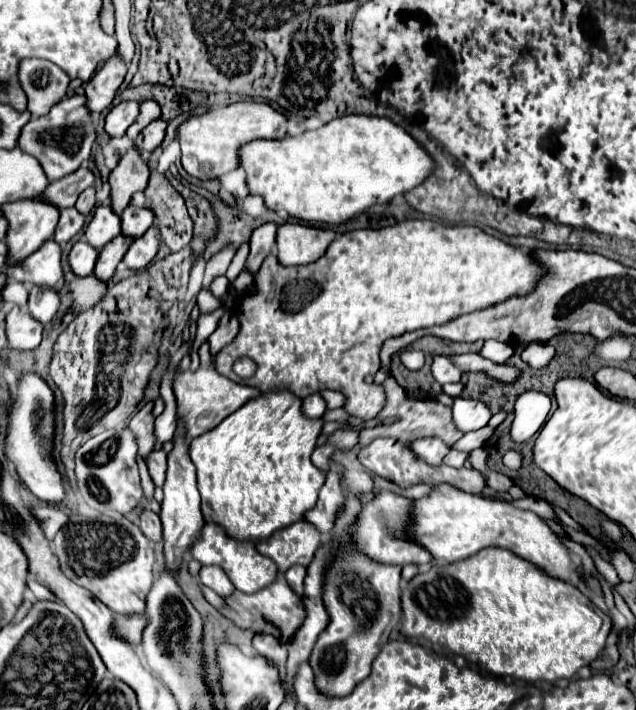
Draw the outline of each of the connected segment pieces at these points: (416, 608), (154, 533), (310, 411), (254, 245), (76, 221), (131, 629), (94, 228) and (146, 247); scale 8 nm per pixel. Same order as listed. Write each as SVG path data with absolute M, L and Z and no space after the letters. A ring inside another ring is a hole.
M499 547L481 549L469 559L443 567L433 565L427 573L415 575L403 587L401 607L401 633L407 639L423 635L431 643L445 645L453 653L465 655L471 663L479 663L497 677L509 676L519 681L571 679L581 667L599 657L613 627L611 619L601 609L593 607L573 585L545 575L533 563Z
M145 509L145 511L141 513L141 523L139 523L139 527L141 527L143 535L145 535L149 541L161 543L161 519L159 519L157 513Z
M319 392L309 395L303 400L303 413L309 418L321 418L326 411L326 402Z
M265 223L261 227L257 227L251 235L251 253L247 257L247 263L245 263L245 271L249 271L253 277L257 275L263 259L273 251L273 245L275 245L275 231L277 231L277 225L273 223Z
M73 207L71 209L63 209L61 215L59 215L59 223L57 223L53 239L59 245L65 245L69 239L73 239L77 235L77 231L81 231L83 223L85 223L85 217L81 217Z
M121 617L115 623L115 631L119 631L119 635L123 635L123 639L129 639L131 645L139 645L141 643L141 633L143 633L143 623L139 623L139 617Z
M99 205L93 213L91 223L85 229L85 239L93 247L101 249L119 233L121 233L121 215L115 213L111 205Z
M151 227L151 231L147 231L145 235L141 235L133 241L133 245L129 247L129 251L123 257L123 261L129 269L139 271L139 269L145 269L153 261L153 257L157 255L155 233L157 233L157 229Z

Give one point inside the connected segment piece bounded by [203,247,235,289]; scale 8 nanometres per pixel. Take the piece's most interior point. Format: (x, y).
(217, 266)

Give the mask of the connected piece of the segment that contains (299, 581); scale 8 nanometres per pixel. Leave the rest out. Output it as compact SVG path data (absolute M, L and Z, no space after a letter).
M295 565L295 567L285 571L285 579L297 595L303 595L303 577L305 577L305 567L303 565Z

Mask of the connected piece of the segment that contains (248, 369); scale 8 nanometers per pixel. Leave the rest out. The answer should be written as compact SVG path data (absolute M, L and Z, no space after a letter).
M241 357L241 359L235 361L233 371L235 371L241 379L249 379L249 377L255 375L255 371L257 371L257 363L255 363L253 359L249 359L249 357Z

